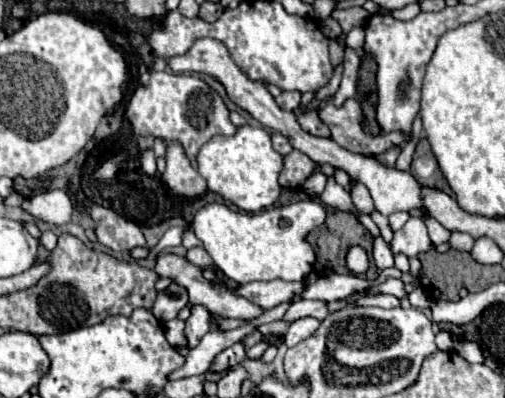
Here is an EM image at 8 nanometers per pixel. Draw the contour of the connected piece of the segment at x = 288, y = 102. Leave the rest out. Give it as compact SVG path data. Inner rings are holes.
M281 92L277 98L275 98L277 106L281 110L295 110L301 102L301 94L299 92Z

